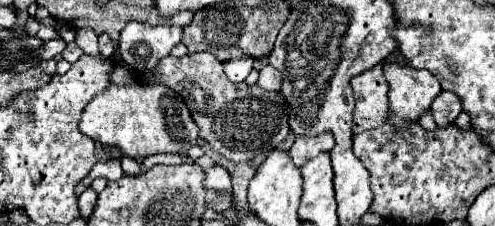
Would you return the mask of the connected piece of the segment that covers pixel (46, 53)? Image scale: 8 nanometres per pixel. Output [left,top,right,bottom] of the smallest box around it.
[39,40,65,60]

